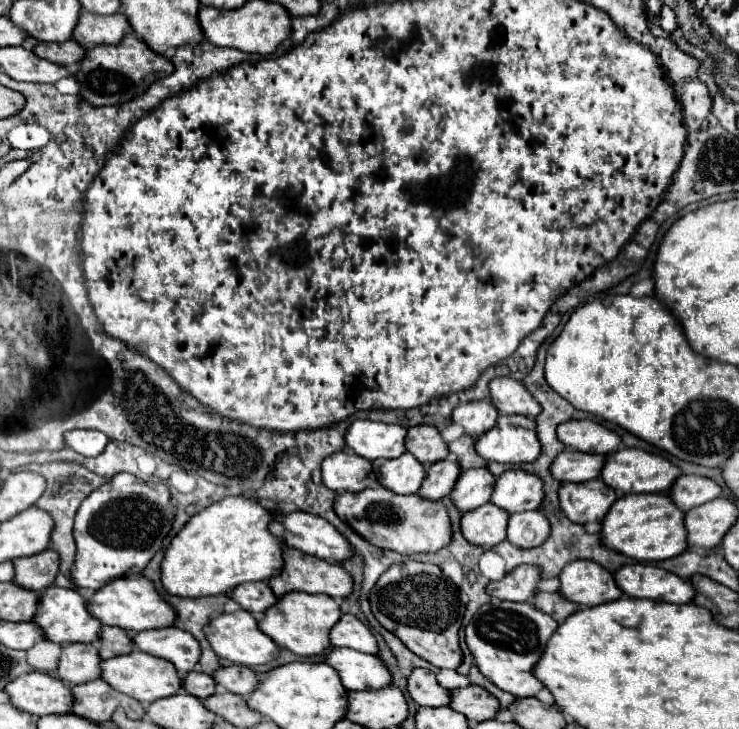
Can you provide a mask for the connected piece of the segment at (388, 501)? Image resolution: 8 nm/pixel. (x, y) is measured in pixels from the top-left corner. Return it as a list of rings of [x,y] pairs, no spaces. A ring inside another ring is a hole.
[[[376,485],[360,493],[342,493],[336,497],[334,509],[358,535],[380,549],[390,549],[404,555],[436,553],[452,541],[452,521],[442,501],[424,499],[420,495],[398,495]]]

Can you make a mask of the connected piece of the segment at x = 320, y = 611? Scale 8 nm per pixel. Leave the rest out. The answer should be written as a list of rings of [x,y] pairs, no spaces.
[[[288,593],[264,613],[264,619],[258,627],[268,633],[268,637],[272,637],[282,649],[288,649],[300,657],[312,657],[330,649],[330,629],[340,621],[340,617],[340,605],[330,595]]]

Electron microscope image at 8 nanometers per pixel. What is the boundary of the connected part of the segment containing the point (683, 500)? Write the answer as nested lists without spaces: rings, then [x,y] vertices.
[[[682,475],[670,491],[670,497],[682,511],[690,511],[716,499],[722,493],[720,485],[702,475]]]

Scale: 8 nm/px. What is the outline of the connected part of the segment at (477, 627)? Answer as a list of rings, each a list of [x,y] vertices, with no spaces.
[[[494,601],[478,609],[466,627],[466,643],[476,659],[478,669],[492,679],[500,689],[516,697],[534,697],[544,685],[534,677],[532,669],[540,661],[550,635],[558,623],[532,603]]]

